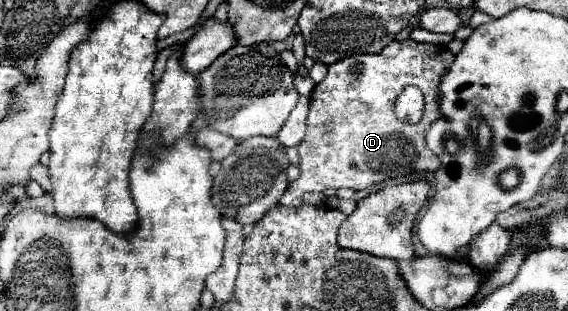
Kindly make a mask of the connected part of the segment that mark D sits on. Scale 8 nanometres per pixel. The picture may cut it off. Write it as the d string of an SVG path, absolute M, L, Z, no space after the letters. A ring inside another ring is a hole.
M413 39L393 41L377 55L349 55L339 63L329 67L327 77L315 85L311 93L311 107L307 117L307 135L303 143L297 147L301 155L301 177L289 183L287 193L279 199L281 205L299 207L303 205L303 195L307 191L325 191L325 189L367 189L375 183L381 183L391 177L401 177L409 173L421 171L437 171L439 157L427 147L425 131L429 125L439 119L439 83L443 73L449 69L453 61L453 53L447 47L431 45L431 43L415 43ZM407 85L417 85L425 95L425 111L419 123L409 125L395 117L393 103L401 89Z

